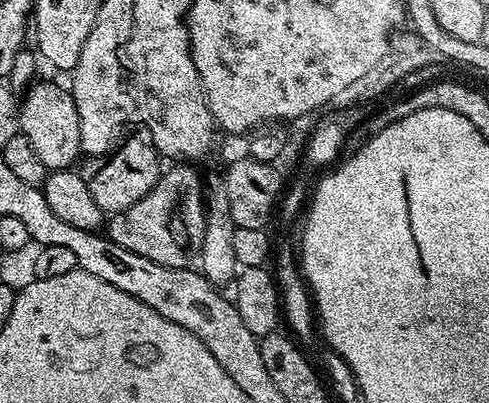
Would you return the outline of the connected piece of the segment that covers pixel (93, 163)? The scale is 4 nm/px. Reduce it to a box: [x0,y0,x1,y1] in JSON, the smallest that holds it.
[83,127,163,214]

